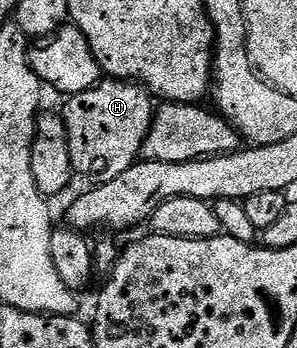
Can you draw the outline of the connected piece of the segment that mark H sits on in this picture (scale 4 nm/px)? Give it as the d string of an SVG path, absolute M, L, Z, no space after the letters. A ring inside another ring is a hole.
M102 80L84 92L69 95L65 102L66 110L61 115L75 175L87 174L98 178L94 180L99 183L111 182L139 161L156 109L155 99L145 86L125 80Z

